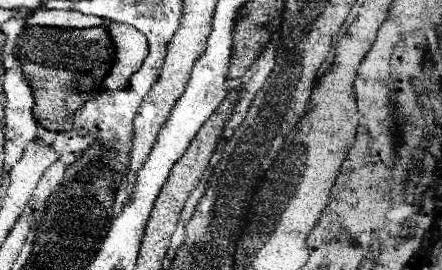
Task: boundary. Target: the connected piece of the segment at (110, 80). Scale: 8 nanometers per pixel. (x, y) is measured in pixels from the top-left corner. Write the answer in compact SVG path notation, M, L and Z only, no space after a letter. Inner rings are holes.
M109 23L109 35L117 47L117 59L103 85L109 91L119 91L129 85L131 75L137 73L143 65L149 53L149 45L145 35L133 27L125 27L123 23Z

